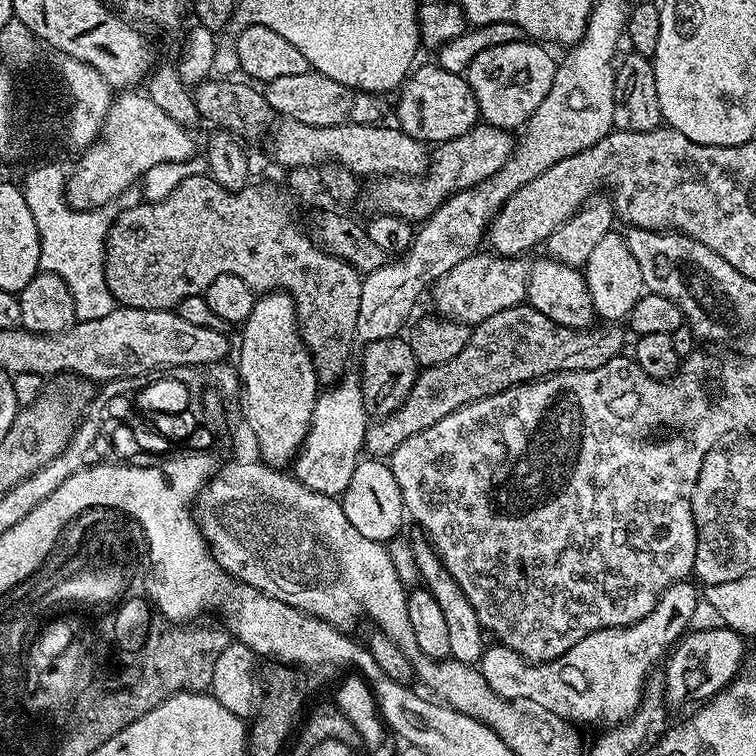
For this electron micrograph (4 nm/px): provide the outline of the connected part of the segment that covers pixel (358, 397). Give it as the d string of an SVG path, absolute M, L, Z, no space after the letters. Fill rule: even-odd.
M349 370L335 384L317 395L312 425L294 461L296 479L318 494L343 497L365 451L364 439L369 423L370 417L364 405L359 371Z

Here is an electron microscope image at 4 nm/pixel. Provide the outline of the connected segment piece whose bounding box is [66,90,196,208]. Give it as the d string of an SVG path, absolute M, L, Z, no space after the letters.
M124 90L113 99L110 110L106 114L106 122L102 126L100 136L89 148L83 149L76 169L68 172L66 195L68 205L72 208L103 208L111 205L139 176L155 170L159 164L180 164L188 160L196 152L196 144L192 141L193 133L183 128L170 114L157 106L148 95L140 90Z

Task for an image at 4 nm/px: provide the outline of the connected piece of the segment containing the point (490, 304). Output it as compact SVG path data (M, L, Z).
M495 254L480 255L467 256L462 262L458 262L458 266L454 266L454 270L447 272L444 277L432 285L430 297L432 296L432 304L436 307L433 309L444 319L456 320L460 324L475 326L482 323L486 318L490 318L490 314L498 314L498 310L506 310L507 308L513 308L516 304L525 303L528 294L529 261L524 258Z

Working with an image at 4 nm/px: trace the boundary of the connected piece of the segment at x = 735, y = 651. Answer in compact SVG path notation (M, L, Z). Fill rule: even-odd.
M722 627L712 630L689 631L667 657L668 669L662 672L663 695L672 700L704 702L736 679L746 659L745 637Z

